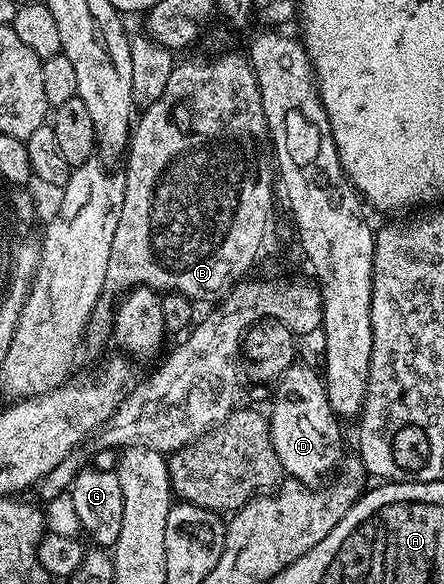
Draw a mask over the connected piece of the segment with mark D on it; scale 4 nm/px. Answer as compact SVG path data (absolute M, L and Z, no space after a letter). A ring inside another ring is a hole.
M296 362L277 379L274 389L268 419L272 446L283 471L304 485L319 485L319 481L335 468L342 452L340 420L331 408L325 383L319 373Z

